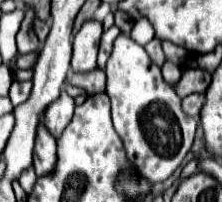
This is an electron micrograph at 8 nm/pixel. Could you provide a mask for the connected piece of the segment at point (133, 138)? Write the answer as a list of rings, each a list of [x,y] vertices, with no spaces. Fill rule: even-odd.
[[[121,33],[107,61],[107,95],[111,99],[113,127],[123,141],[127,159],[151,183],[165,181],[183,163],[193,145],[197,121],[181,111],[181,97],[163,81],[161,69],[151,63],[145,49]]]

